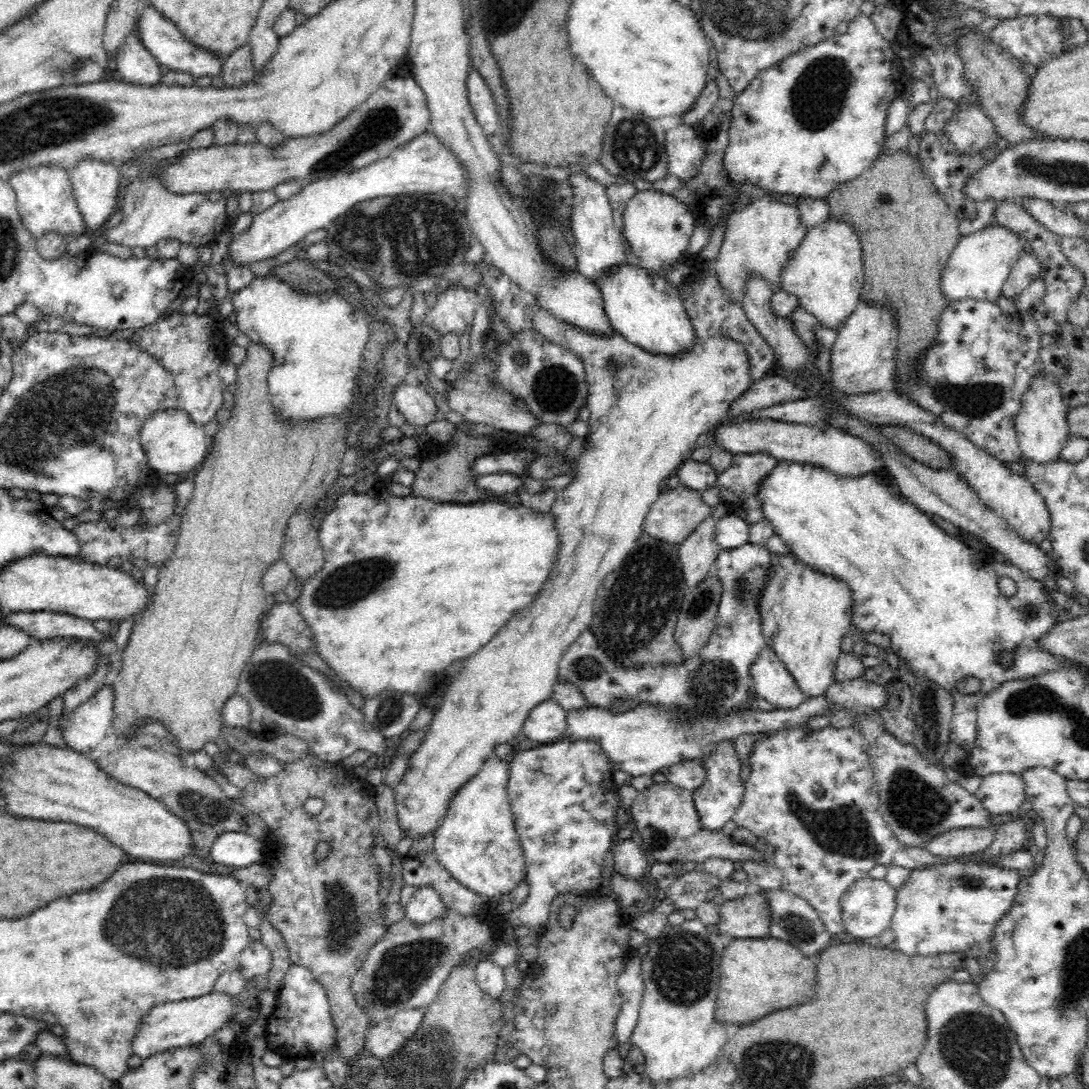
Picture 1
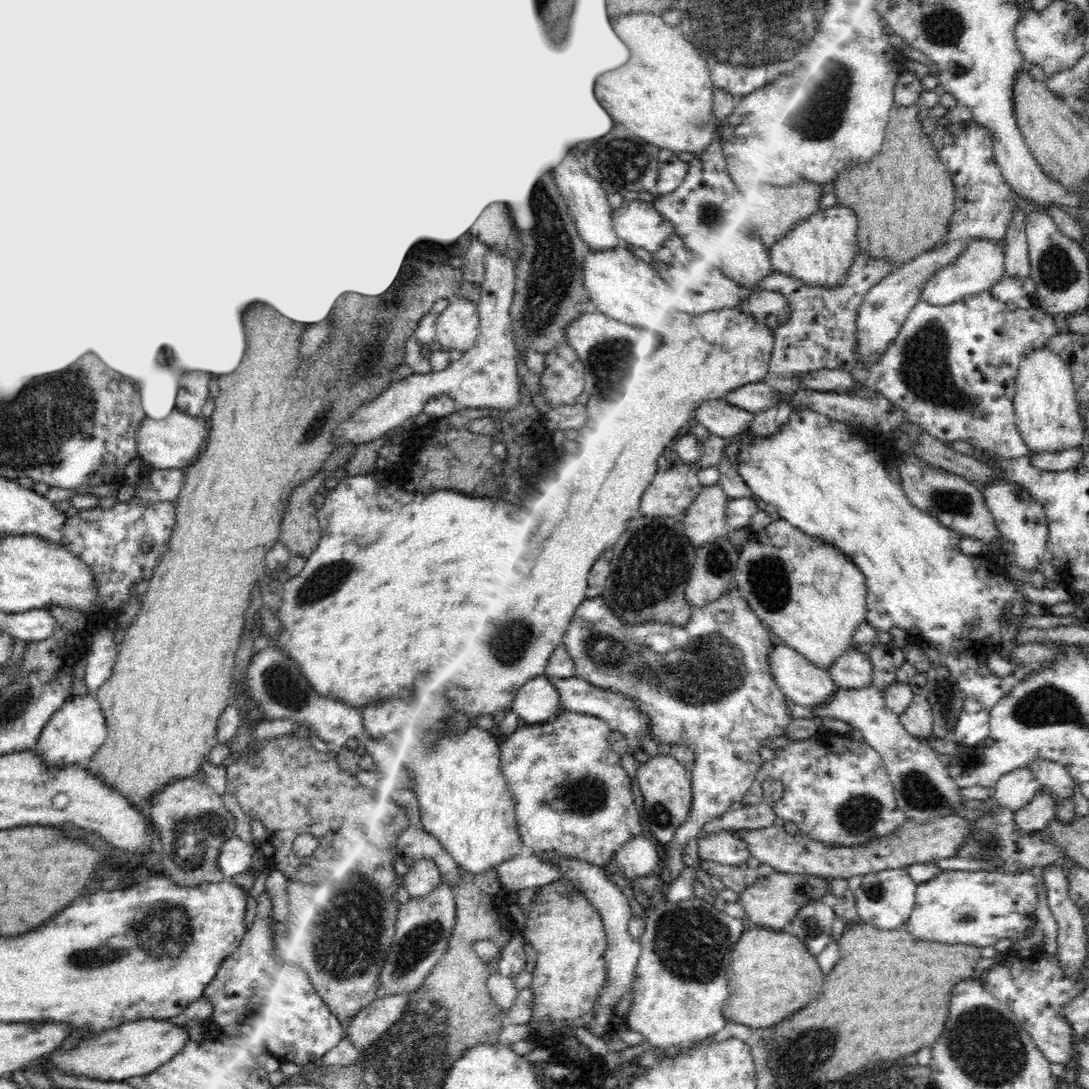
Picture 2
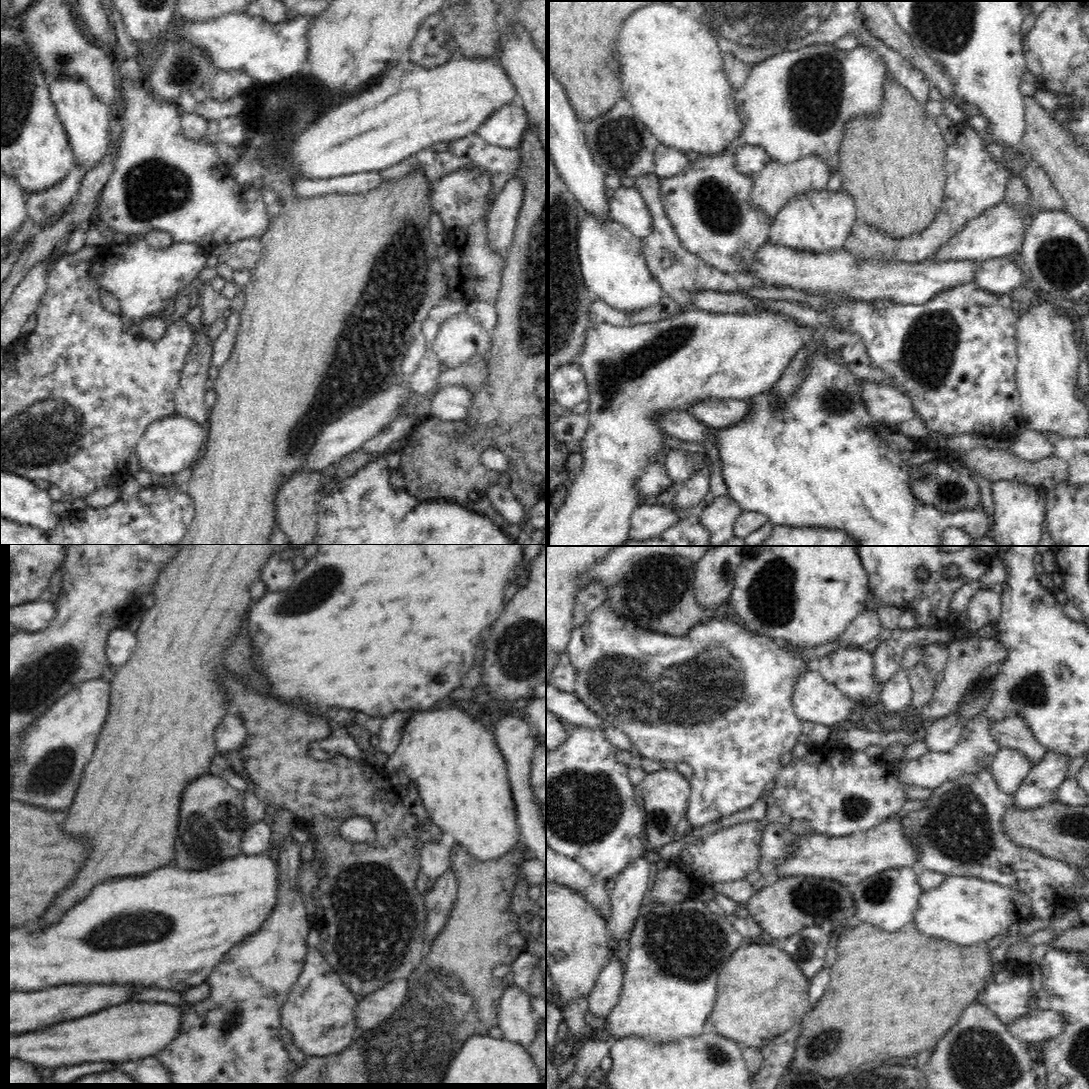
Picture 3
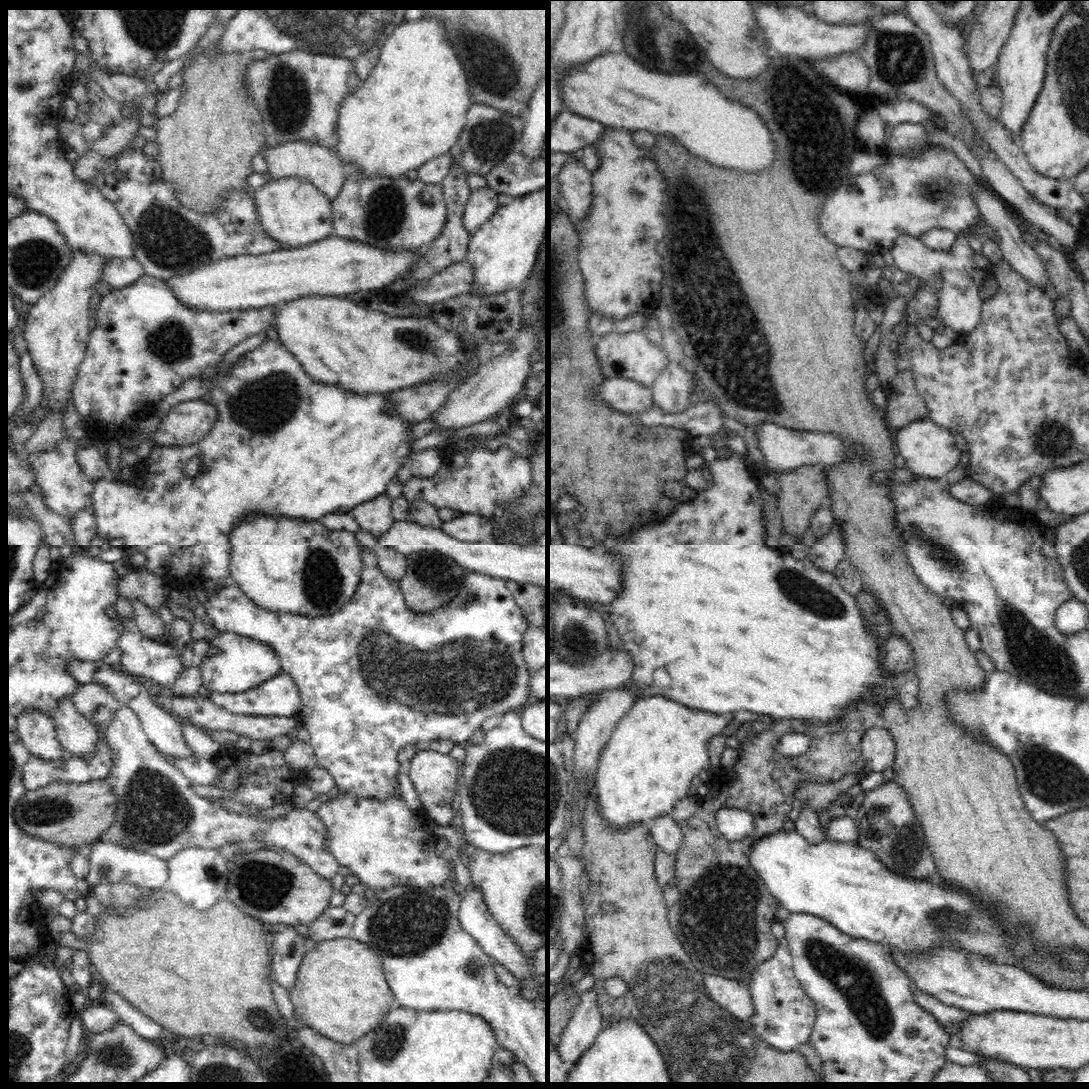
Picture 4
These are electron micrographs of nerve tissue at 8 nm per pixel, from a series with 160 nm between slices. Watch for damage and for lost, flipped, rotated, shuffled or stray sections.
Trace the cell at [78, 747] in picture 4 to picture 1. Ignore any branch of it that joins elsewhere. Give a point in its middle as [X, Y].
[1000, 794]

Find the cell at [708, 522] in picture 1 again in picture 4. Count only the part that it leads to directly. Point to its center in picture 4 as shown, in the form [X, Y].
[375, 516]

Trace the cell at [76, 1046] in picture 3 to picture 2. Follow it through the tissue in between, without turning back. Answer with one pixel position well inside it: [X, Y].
[137, 1049]

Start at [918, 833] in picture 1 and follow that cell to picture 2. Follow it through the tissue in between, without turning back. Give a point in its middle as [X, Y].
[925, 791]

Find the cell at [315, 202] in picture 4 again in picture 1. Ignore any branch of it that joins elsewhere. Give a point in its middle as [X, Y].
[827, 274]

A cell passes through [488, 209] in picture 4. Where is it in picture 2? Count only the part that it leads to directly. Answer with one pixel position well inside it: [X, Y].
[639, 223]

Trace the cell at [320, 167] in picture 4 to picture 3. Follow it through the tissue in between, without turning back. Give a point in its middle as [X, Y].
[778, 184]

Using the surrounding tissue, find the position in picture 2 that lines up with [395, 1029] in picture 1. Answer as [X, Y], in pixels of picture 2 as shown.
[390, 1028]

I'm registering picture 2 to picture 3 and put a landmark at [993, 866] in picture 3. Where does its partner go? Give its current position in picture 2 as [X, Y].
[1002, 864]

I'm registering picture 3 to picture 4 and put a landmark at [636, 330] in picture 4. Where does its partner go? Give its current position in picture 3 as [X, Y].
[459, 328]

